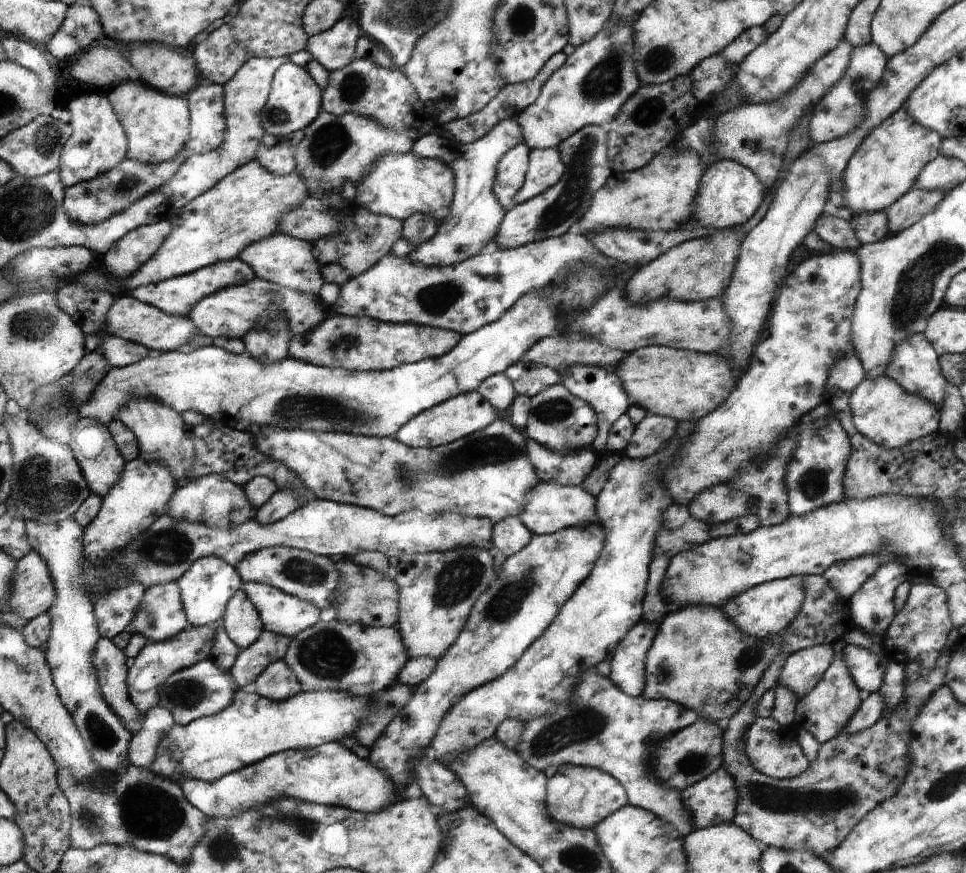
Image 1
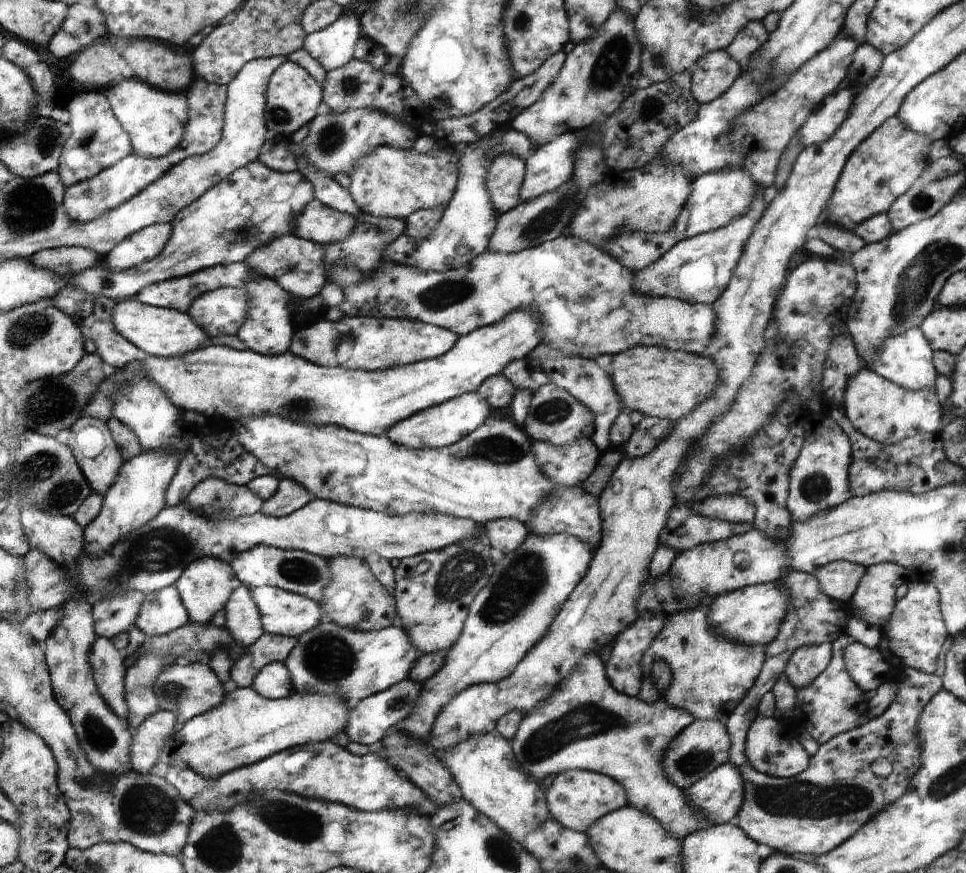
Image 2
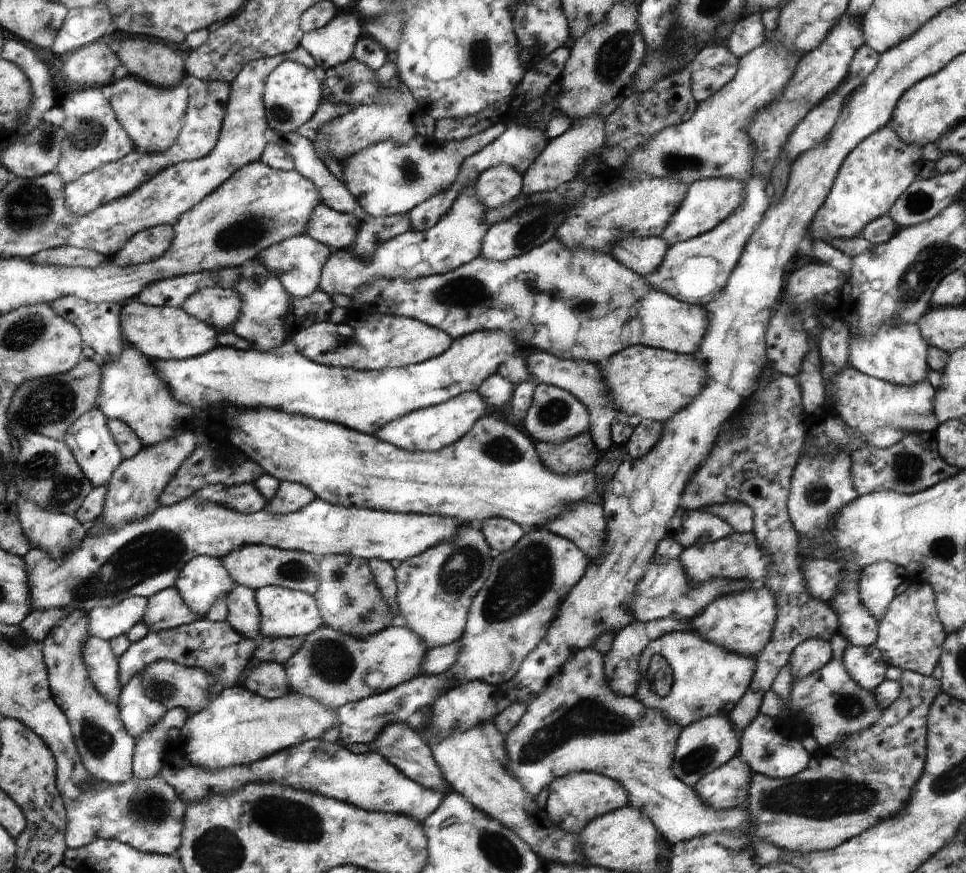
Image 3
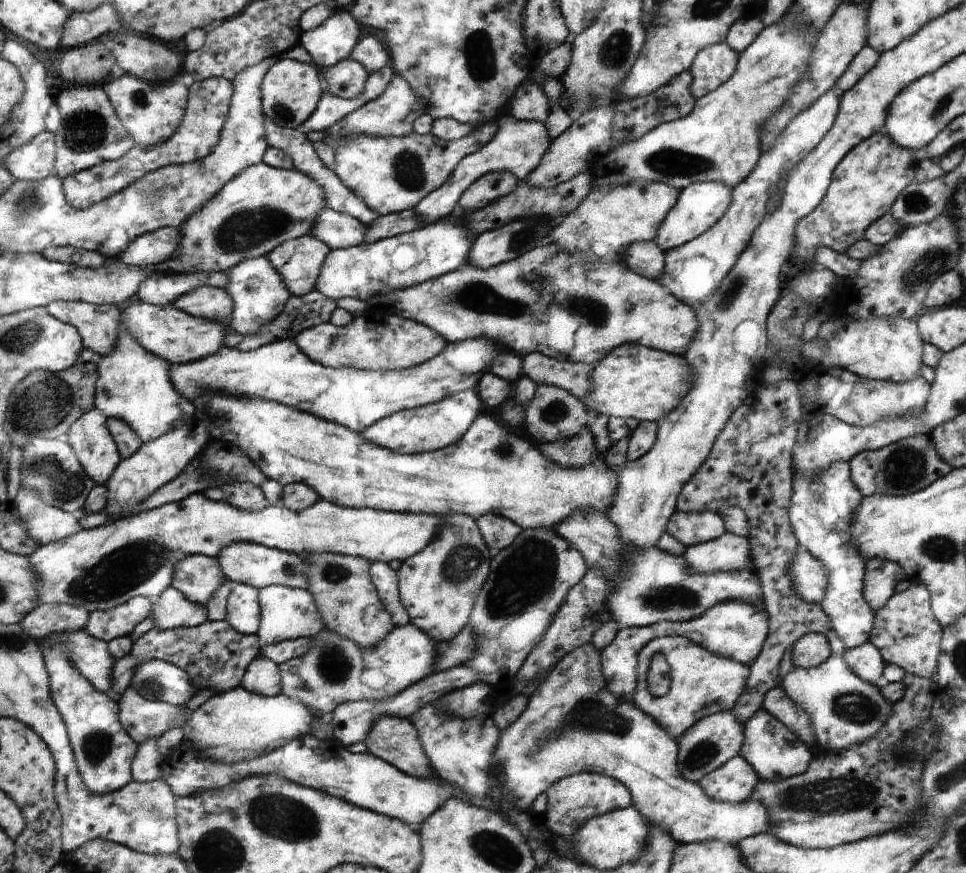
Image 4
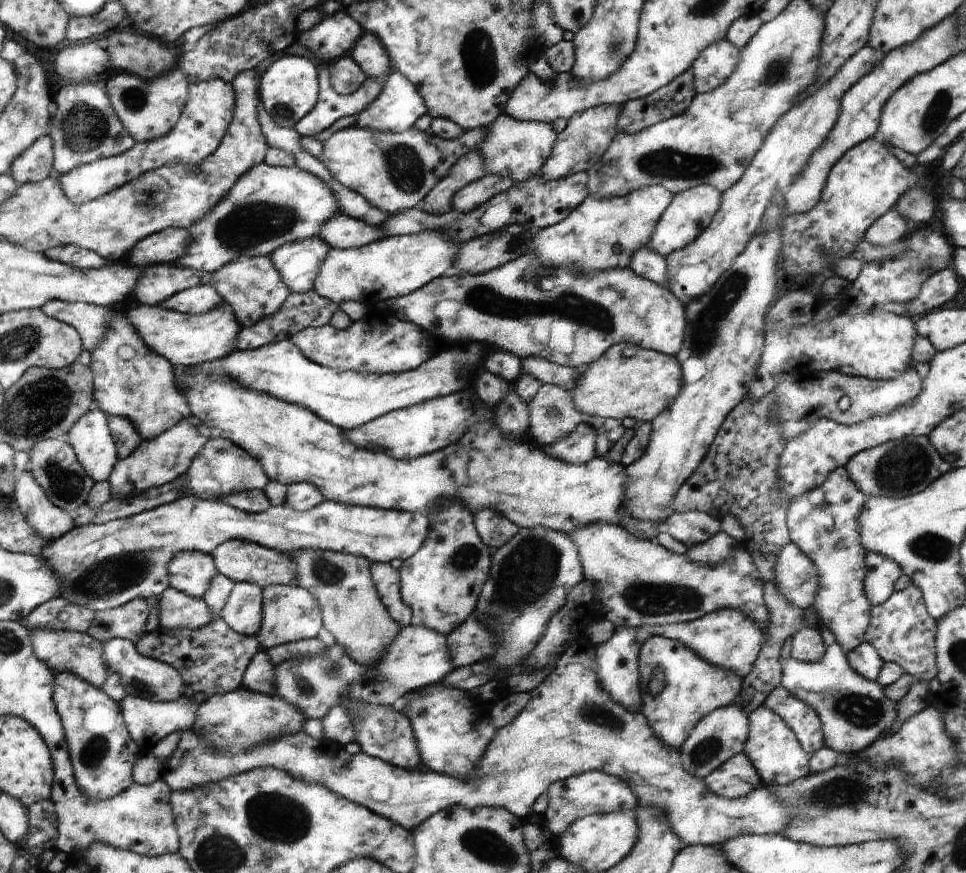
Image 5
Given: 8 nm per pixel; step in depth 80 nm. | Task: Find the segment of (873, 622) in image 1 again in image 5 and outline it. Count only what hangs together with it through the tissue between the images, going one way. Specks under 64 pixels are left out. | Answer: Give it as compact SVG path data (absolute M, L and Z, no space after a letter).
M870 552L870 576L865 576L865 592L879 605L894 592L894 582L902 576L901 565L882 553Z

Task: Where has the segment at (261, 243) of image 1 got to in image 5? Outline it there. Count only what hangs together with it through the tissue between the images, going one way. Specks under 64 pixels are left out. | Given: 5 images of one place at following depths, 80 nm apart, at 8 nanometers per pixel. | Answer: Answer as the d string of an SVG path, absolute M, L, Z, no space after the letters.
M318 235L283 244L271 258L292 293L312 291L331 246Z

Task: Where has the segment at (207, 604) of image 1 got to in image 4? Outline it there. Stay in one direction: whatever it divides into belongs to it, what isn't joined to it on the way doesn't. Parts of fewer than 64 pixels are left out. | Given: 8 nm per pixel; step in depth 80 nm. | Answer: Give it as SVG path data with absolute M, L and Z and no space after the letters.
M188 555L171 571L172 586L190 602L204 606L214 592L228 580L219 560L206 555Z

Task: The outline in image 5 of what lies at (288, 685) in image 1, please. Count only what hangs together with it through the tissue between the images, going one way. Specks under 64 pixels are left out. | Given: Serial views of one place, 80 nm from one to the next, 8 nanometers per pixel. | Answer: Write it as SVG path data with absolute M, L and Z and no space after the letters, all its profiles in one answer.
M260 649L244 671L242 686L255 693L272 696L277 692L276 666L266 650Z

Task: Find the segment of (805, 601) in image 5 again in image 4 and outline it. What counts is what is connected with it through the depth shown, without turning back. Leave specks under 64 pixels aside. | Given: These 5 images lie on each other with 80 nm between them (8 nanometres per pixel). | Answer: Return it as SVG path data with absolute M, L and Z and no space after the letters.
M798 550L791 567L791 577L799 597L809 603L821 603L829 586L829 570L808 551Z

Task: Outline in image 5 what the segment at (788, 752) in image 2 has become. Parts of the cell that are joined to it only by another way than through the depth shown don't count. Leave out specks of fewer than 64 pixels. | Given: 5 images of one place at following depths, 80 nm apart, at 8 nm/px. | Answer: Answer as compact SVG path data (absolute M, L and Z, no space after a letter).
M765 705L748 715L749 738L743 753L753 761L763 785L785 785L792 783L793 780L804 778L808 774L808 754L804 752L785 720Z

